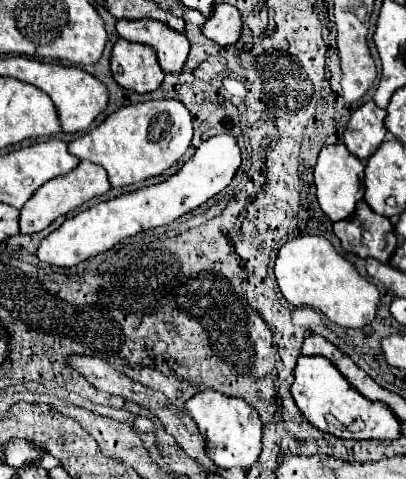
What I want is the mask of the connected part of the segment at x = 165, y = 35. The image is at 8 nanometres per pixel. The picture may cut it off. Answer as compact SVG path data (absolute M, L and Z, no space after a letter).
M123 19L117 23L117 33L127 41L153 47L157 53L159 65L165 73L179 73L187 61L189 39L183 33L177 33L159 21Z

